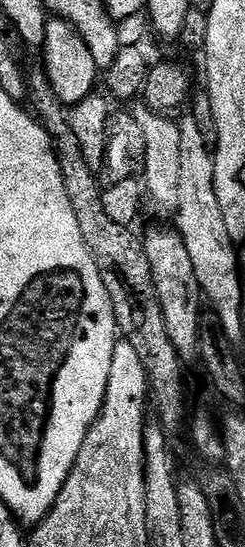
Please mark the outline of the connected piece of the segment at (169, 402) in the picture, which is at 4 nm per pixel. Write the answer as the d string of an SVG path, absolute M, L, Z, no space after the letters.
M38 67L38 69L34 69L30 72L30 70L27 72L26 75L27 78L27 100L32 105L31 110L35 113L35 116L38 118L38 120L41 122L42 126L45 127L46 133L49 134L50 140L54 142L54 151L57 155L57 161L60 163L60 171L61 171L61 178L64 179L64 187L68 194L68 201L72 204L72 209L74 210L76 214L76 221L80 226L80 233L84 236L84 243L89 249L89 253L93 257L93 261L97 265L97 270L100 271L100 277L102 278L104 282L105 290L108 291L109 295L109 301L112 303L113 307L113 314L116 315L116 321L119 329L119 334L129 343L131 343L132 347L135 348L136 353L138 356L140 356L140 361L142 364L144 364L145 371L149 375L150 379L150 385L151 385L151 394L152 399L154 402L154 399L156 401L156 405L158 407L158 413L160 415L159 422L161 423L162 427L166 430L168 433L173 433L173 431L180 430L184 425L184 419L188 417L188 409L186 413L186 397L184 395L184 379L182 377L182 360L179 356L178 352L176 351L175 347L172 346L172 341L168 338L167 328L164 324L164 315L163 315L163 308L160 307L159 303L159 297L156 295L156 289L155 289L155 283L152 279L152 273L151 273L151 263L148 261L147 257L147 251L145 242L141 239L141 236L139 237L134 233L134 229L131 226L127 226L120 223L115 223L107 214L105 214L104 210L104 203L103 203L103 195L101 187L101 184L98 185L98 181L96 179L97 174L95 173L95 170L88 167L88 163L84 160L84 153L80 150L80 143L77 142L76 135L72 132L72 127L70 123L69 118L69 112L67 111L66 106L63 104L62 100L60 100L59 96L56 95L56 91L52 89L51 81L48 79L45 70L43 68Z

